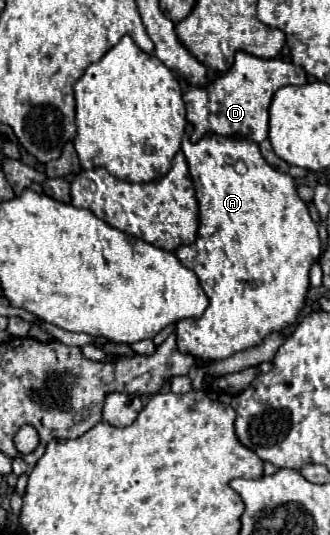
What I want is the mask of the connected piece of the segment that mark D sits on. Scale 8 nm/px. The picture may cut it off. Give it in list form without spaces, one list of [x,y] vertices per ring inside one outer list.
[[[238,51],[232,67],[226,73],[218,73],[206,87],[196,87],[182,79],[180,83],[186,103],[186,121],[192,127],[192,143],[208,133],[262,143],[268,137],[268,107],[272,95],[284,85],[304,85],[306,73],[302,67],[282,59],[260,59]]]

